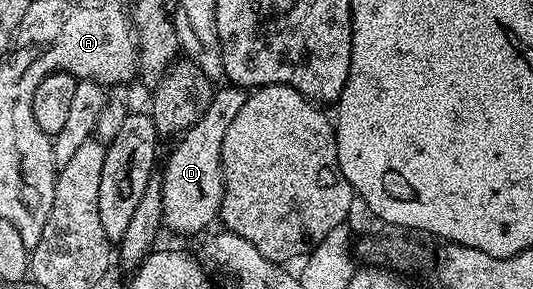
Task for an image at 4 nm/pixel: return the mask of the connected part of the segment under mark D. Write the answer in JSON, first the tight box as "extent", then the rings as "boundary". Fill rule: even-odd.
{"extent":[159,84,246,234],"boundary":[[[225,84],[222,90],[221,87],[214,89],[207,112],[203,112],[200,120],[176,139],[177,147],[170,152],[165,171],[159,174],[163,200],[161,220],[166,231],[197,234],[200,230],[208,231],[208,226],[218,221],[222,192],[225,191],[225,181],[221,175],[223,136],[227,136],[227,128],[231,120],[235,120],[235,112],[243,108],[246,97],[246,91],[240,86]]]}

